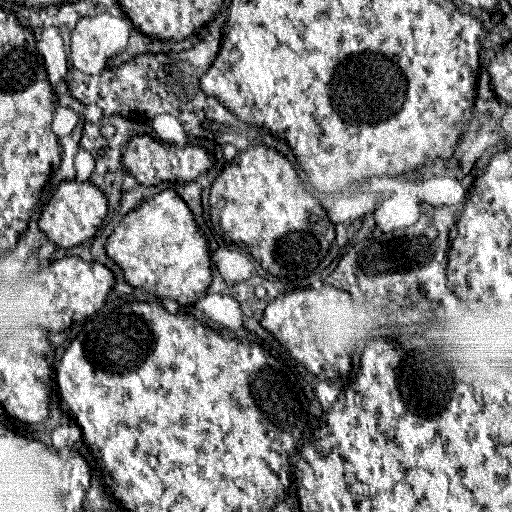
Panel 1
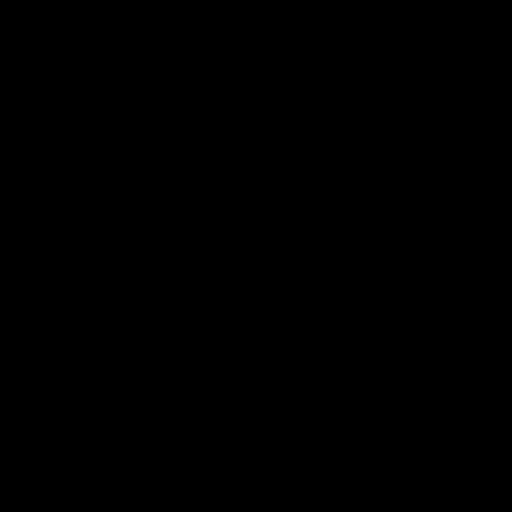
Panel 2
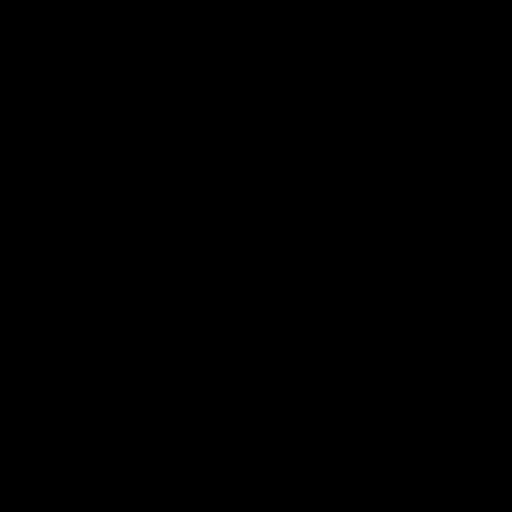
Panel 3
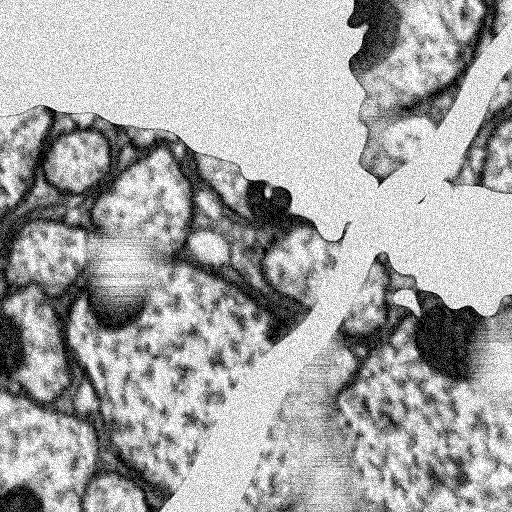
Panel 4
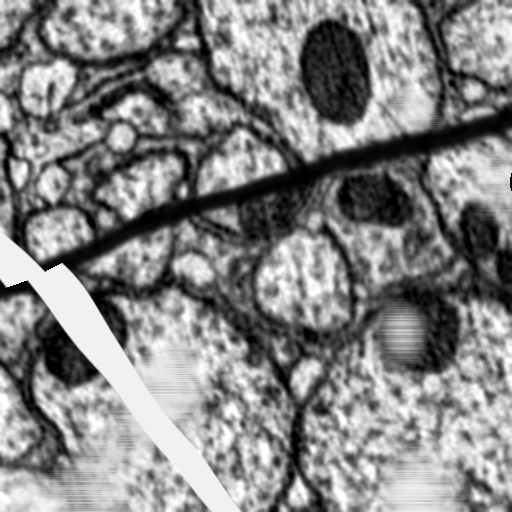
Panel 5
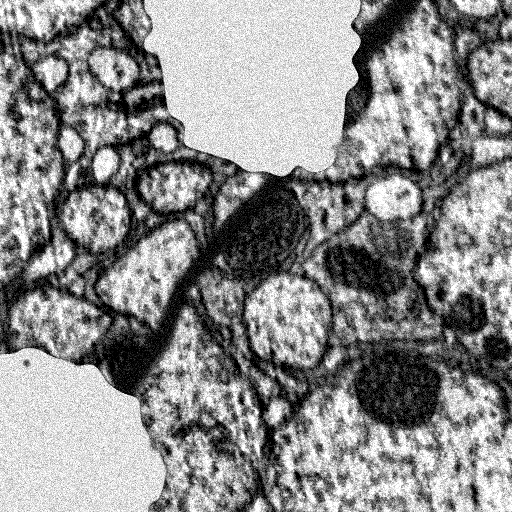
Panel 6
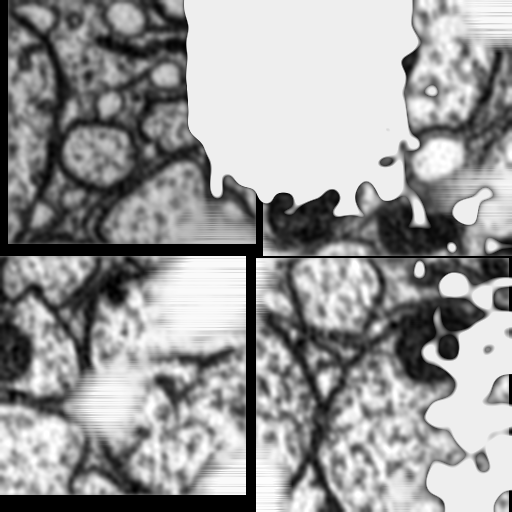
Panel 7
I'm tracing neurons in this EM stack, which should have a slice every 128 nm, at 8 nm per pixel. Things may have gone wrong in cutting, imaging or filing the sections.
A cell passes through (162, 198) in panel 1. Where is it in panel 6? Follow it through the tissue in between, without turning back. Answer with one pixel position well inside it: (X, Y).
(161, 280)

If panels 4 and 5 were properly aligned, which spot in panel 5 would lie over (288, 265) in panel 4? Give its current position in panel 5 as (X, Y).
(275, 276)

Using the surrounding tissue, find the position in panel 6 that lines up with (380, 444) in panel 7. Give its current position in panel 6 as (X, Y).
(332, 485)

